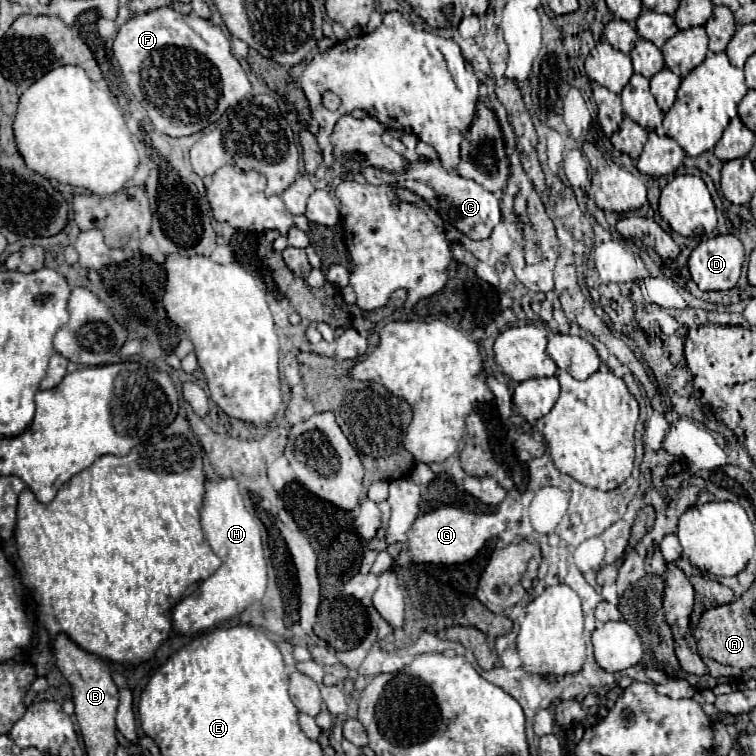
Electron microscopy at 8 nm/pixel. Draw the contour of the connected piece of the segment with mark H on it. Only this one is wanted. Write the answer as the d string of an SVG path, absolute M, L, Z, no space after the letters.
M206 477L204 485L206 487L200 509L200 523L212 551L222 559L222 565L214 575L200 583L200 589L194 595L184 597L172 609L174 629L184 635L194 635L242 613L248 605L262 599L266 591L266 559L258 519L248 513L244 497L238 491L238 483L232 477Z

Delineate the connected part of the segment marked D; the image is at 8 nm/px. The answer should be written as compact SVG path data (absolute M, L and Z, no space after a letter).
M736 235L702 239L690 253L688 269L702 291L732 289L738 283L744 263L744 245Z

